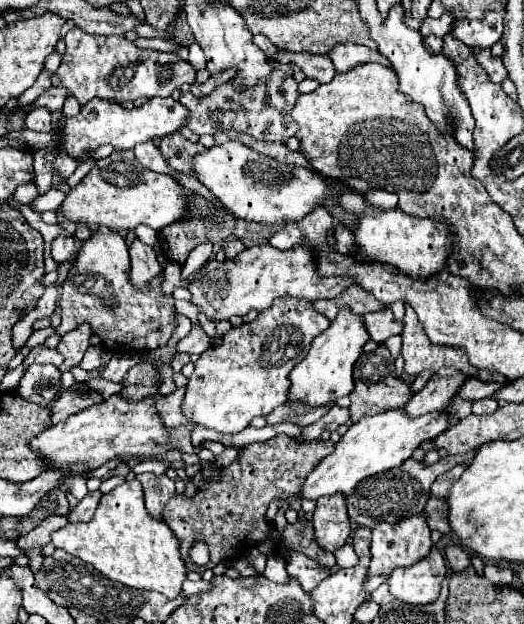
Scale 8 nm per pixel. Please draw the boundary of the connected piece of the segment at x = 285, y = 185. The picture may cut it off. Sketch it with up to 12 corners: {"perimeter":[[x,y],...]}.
{"perimeter":[[239,141],[197,153],[195,177],[263,225],[329,201],[319,173]]}

